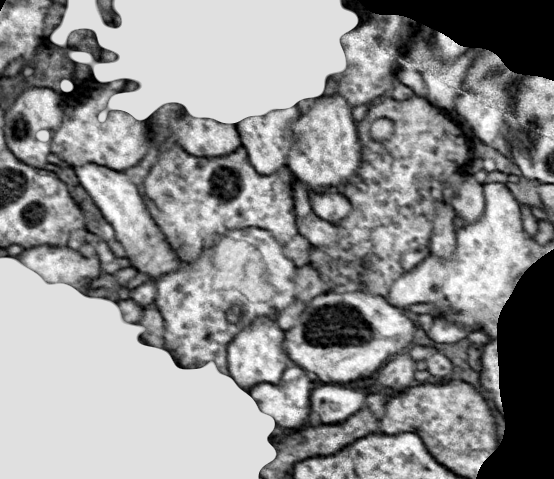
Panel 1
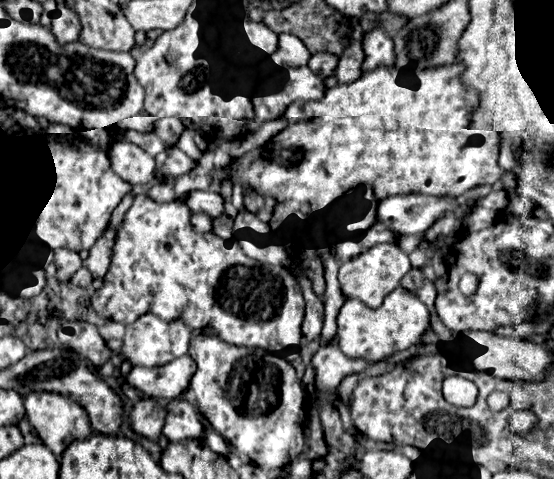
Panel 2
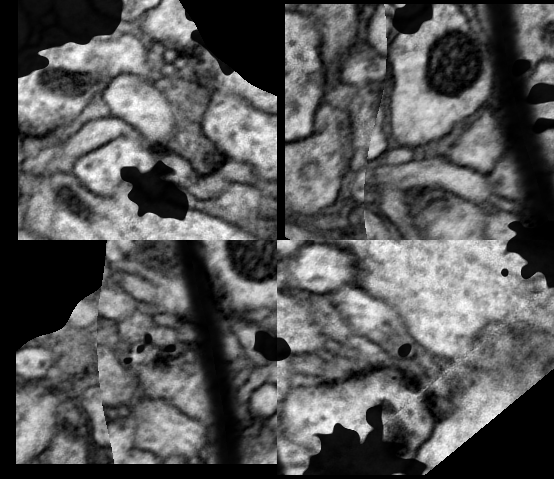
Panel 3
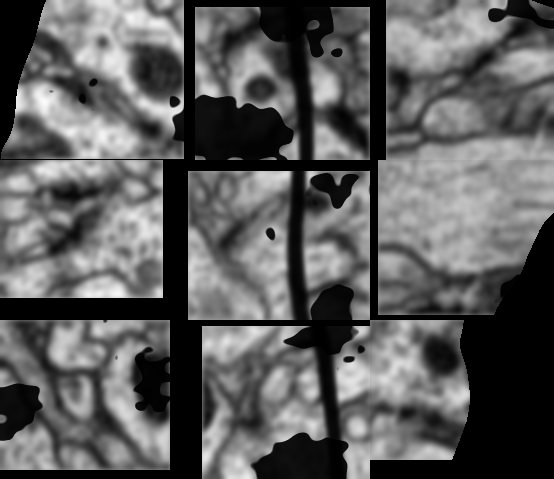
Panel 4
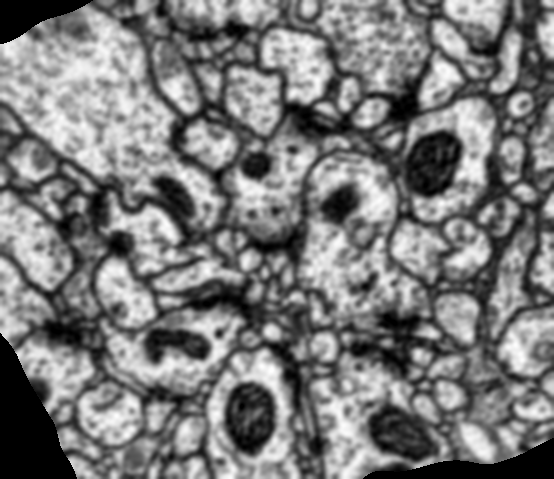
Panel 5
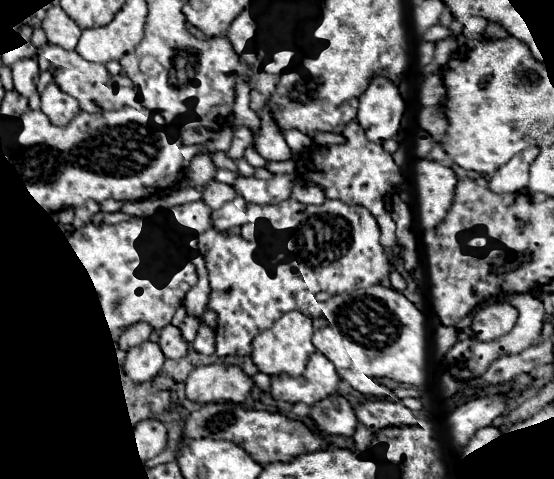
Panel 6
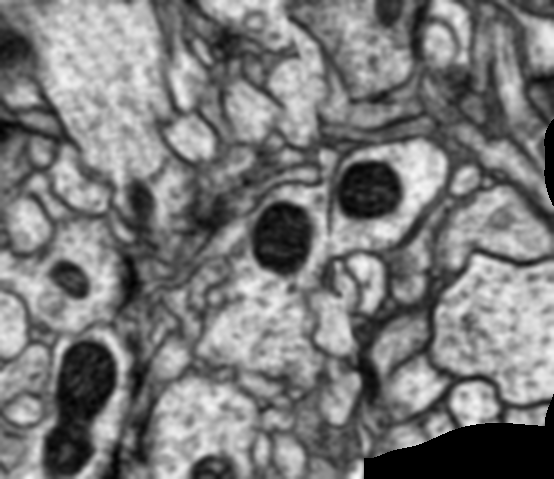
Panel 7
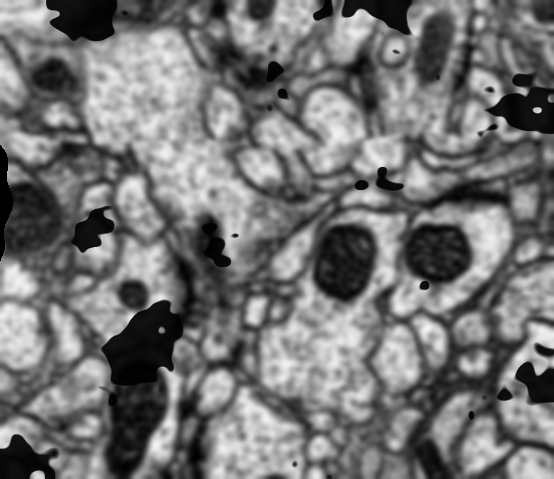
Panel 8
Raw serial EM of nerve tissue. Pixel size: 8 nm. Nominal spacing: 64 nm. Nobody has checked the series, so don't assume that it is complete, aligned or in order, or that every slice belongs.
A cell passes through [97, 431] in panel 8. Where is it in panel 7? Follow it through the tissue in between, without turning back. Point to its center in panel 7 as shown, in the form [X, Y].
[25, 411]

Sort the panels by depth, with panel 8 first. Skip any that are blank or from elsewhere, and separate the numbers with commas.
8, 2, 7, 6, 3, 5, 4, 1

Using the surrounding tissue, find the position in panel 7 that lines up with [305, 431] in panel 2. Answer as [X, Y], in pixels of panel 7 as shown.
[410, 135]

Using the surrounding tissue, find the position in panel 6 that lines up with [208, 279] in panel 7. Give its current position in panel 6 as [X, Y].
[255, 194]

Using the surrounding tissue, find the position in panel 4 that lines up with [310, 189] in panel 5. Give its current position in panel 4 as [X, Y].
[251, 299]

